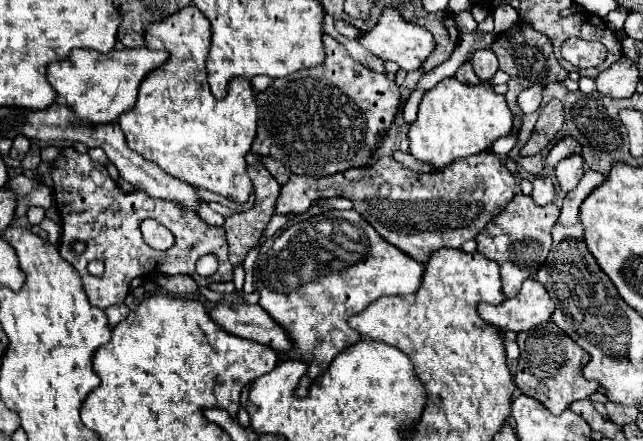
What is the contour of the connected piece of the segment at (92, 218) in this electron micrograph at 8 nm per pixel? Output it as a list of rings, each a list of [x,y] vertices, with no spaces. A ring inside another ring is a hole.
[[[72,146],[64,148],[62,156],[52,164],[52,188],[54,204],[62,218],[62,244],[58,246],[58,252],[80,272],[86,296],[96,308],[104,310],[112,304],[122,304],[130,290],[130,282],[142,274],[190,274],[202,286],[232,280],[232,264],[228,260],[228,244],[222,226],[210,226],[196,212],[184,212],[180,204],[172,204],[170,200],[156,200],[140,190],[124,194],[110,178],[106,166],[94,162],[88,154],[76,152]],[[144,218],[154,218],[168,226],[168,230],[176,236],[174,246],[164,252],[150,248],[140,234],[140,222]],[[74,240],[86,242],[86,250],[82,254],[72,250]],[[208,252],[218,256],[220,268],[218,274],[204,278],[196,274],[194,266],[196,260]],[[90,260],[104,262],[106,270],[100,278],[88,274],[86,264]]]

